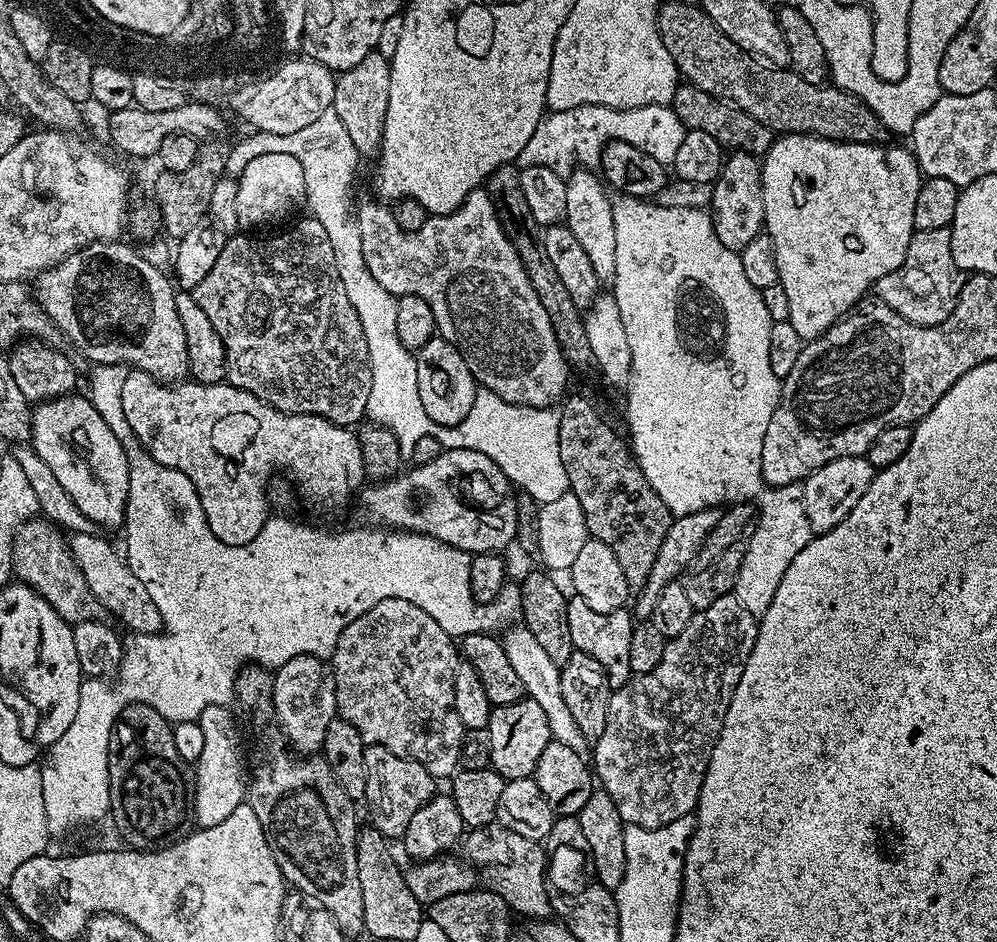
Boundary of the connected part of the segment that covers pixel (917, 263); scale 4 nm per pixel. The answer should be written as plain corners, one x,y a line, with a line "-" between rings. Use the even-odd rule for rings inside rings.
951,227
922,230
912,233
902,266
881,278
874,292
880,295
879,303
890,306
902,318
922,326
934,326
950,318
965,279
965,273
954,262

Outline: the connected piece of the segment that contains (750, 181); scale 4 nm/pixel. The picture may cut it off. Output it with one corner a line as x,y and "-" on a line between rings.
733,151
725,159
720,176
712,185
710,205
712,225
718,234
718,242
735,252
741,252
758,233
765,231
764,191
760,181
761,161
749,152

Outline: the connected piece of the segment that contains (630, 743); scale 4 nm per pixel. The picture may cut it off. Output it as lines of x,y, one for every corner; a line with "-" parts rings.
733,594
722,596
705,609
693,611
690,622
686,622
686,630
682,630
682,634
671,637
665,643
662,662
658,662
658,666
654,666
654,670
633,675
628,683
615,689
609,695
606,726
602,730
599,740
595,741
593,748
596,749
591,749
590,760
594,765
594,776
599,787
606,794
610,794
610,798
614,798
614,806
618,806
618,814
624,819
625,825
633,824
643,828
661,828
678,818
692,816
695,813
696,803
700,797
700,790
704,781
704,772
708,769
708,755
712,752
713,744
716,743
716,736
720,732
732,692
736,689
740,672
743,670
746,658
756,641
757,627
757,617
752,616
750,610
746,610
742,603
738,602
736,596

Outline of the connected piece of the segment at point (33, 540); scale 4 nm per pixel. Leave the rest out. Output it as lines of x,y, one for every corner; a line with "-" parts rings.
33,518
16,531
16,541
12,547
12,567
15,575
23,583
29,584
65,621
79,622
93,615
92,591
86,586
86,578
82,578
82,570
78,570
74,562
65,533
52,521

